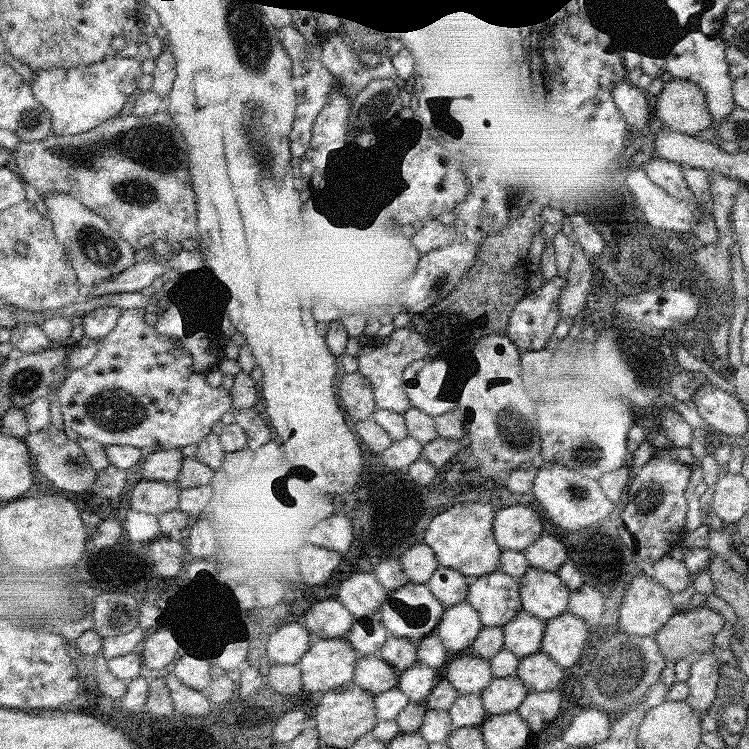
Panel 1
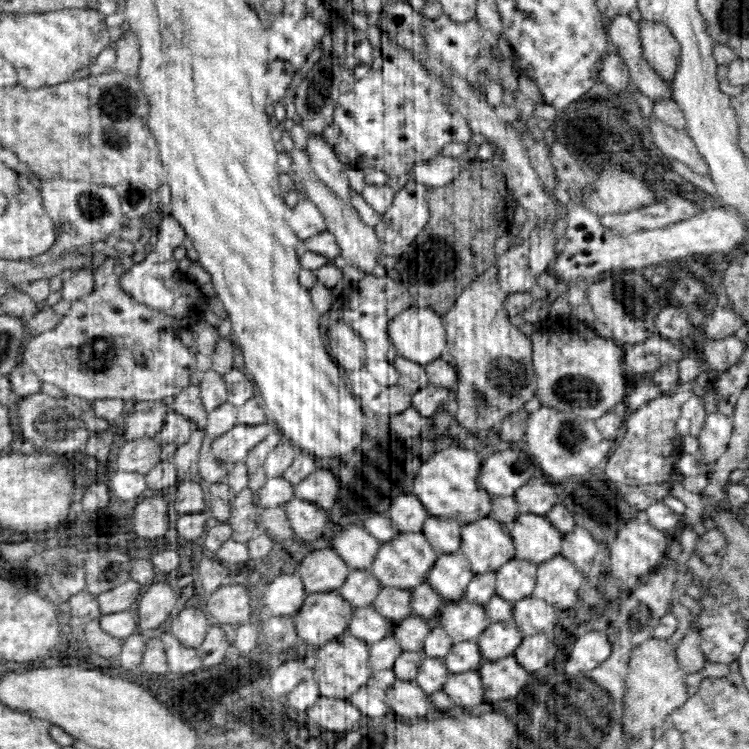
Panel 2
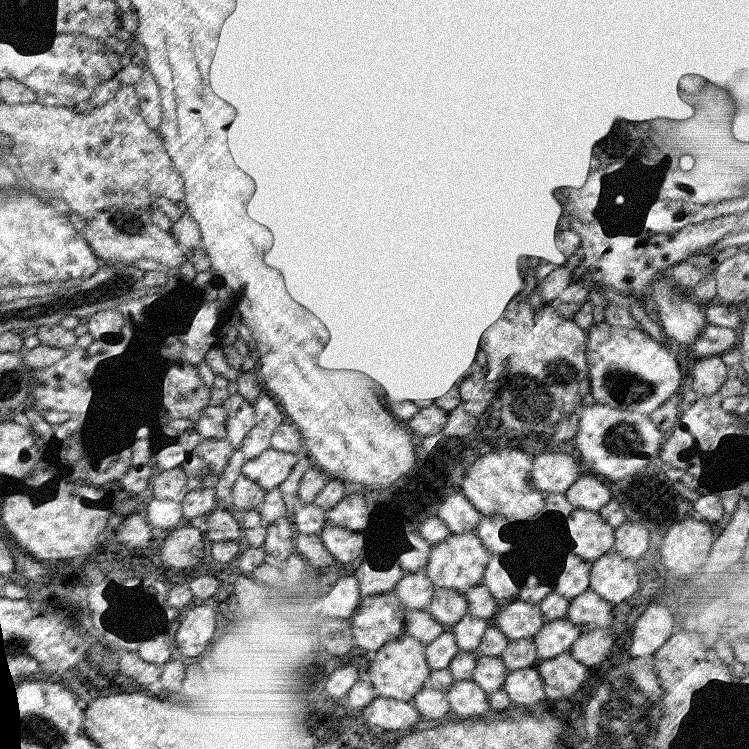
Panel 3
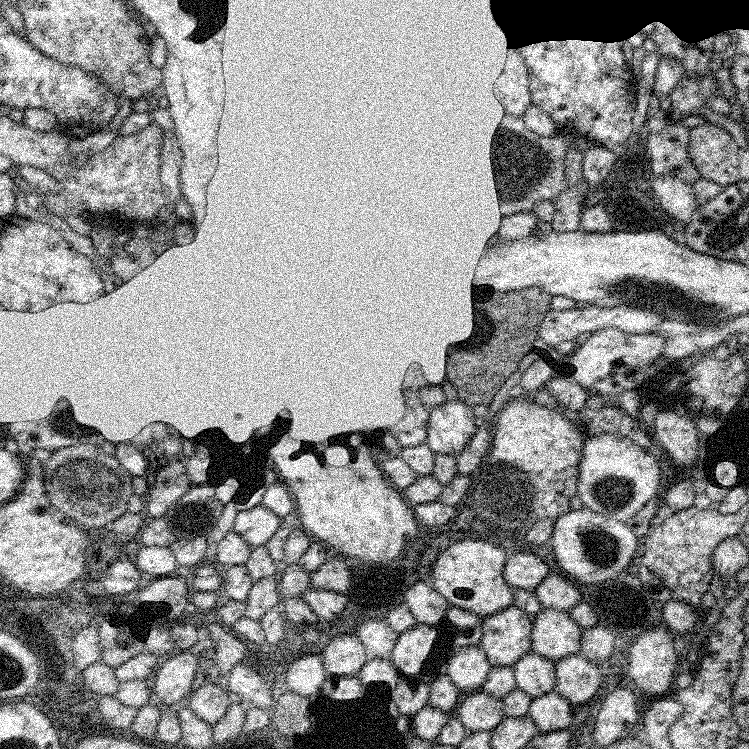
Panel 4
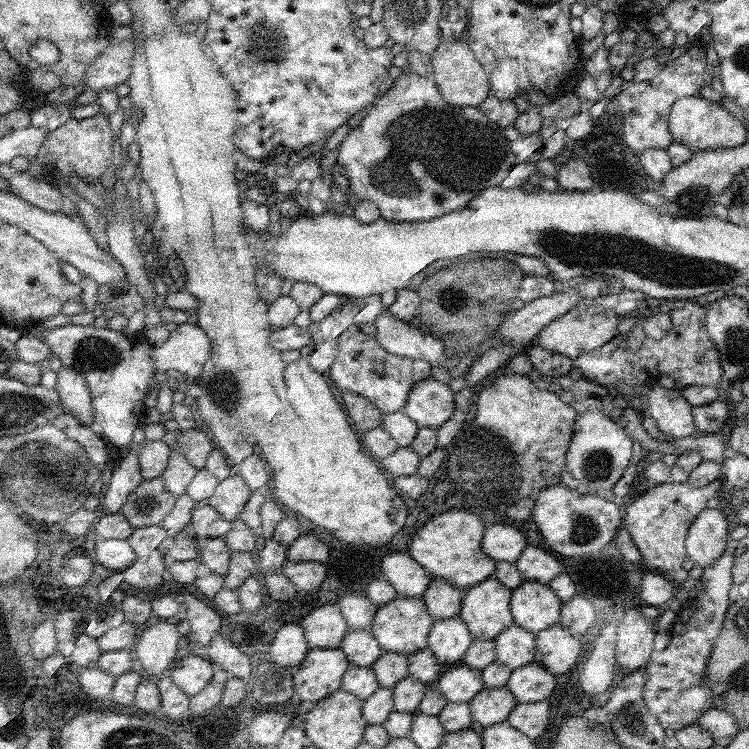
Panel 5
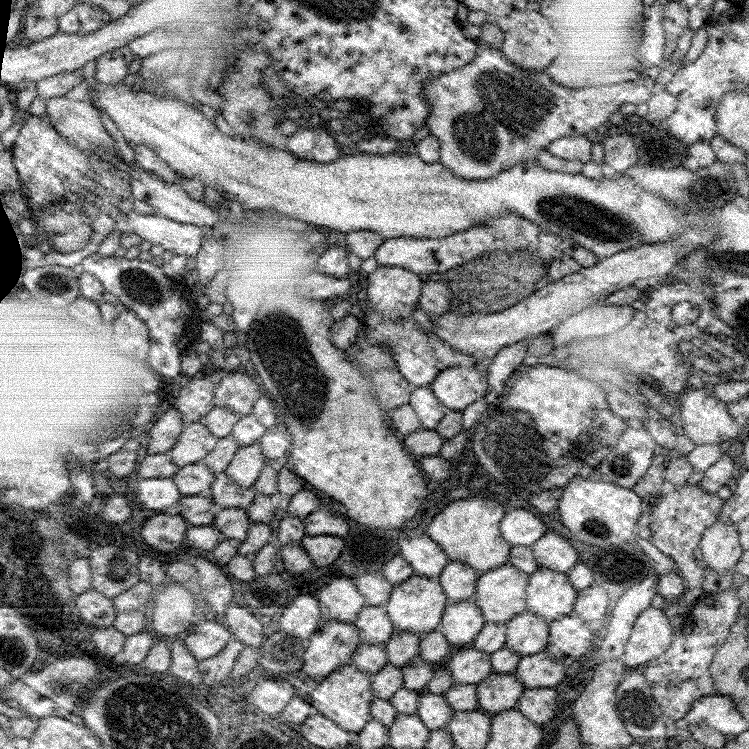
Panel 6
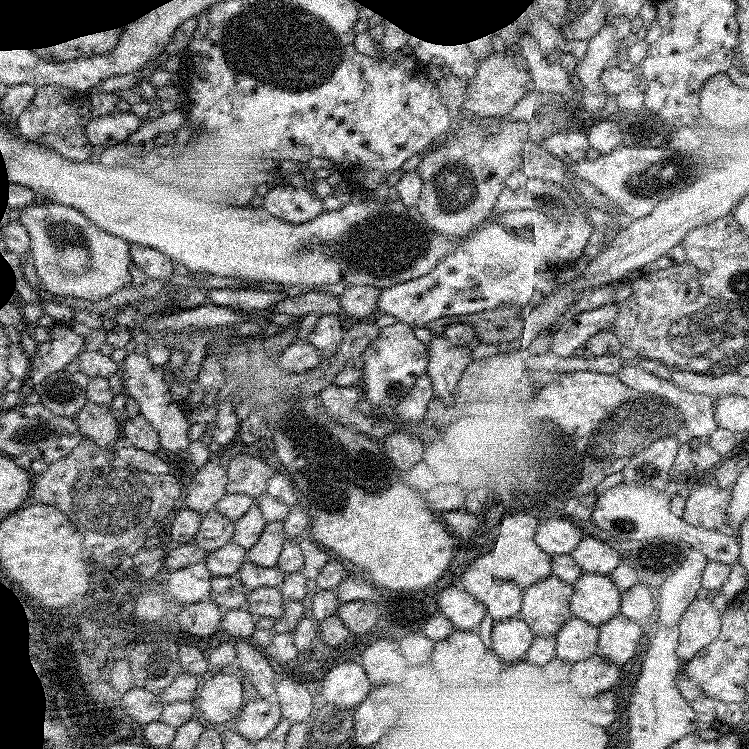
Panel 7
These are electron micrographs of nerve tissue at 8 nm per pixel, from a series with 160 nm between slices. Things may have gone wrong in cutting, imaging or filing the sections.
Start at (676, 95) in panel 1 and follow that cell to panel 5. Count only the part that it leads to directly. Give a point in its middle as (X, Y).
(701, 125)

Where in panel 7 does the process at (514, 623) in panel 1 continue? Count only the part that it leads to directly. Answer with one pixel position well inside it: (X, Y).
(576, 640)

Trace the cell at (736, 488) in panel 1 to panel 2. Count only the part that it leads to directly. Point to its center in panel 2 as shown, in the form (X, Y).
(714, 435)

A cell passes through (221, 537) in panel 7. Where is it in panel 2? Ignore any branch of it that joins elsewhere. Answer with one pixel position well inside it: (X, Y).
(177, 429)

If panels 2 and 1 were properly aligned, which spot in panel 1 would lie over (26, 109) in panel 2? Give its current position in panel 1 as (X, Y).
(55, 152)

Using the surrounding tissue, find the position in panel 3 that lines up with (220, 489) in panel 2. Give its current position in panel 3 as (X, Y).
(254, 507)

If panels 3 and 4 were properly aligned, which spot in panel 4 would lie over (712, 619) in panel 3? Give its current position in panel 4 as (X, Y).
(671, 717)

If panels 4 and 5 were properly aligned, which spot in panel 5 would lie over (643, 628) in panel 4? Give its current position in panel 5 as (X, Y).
(622, 588)

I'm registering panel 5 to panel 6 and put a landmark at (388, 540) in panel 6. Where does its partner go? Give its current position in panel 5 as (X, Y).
(371, 573)

